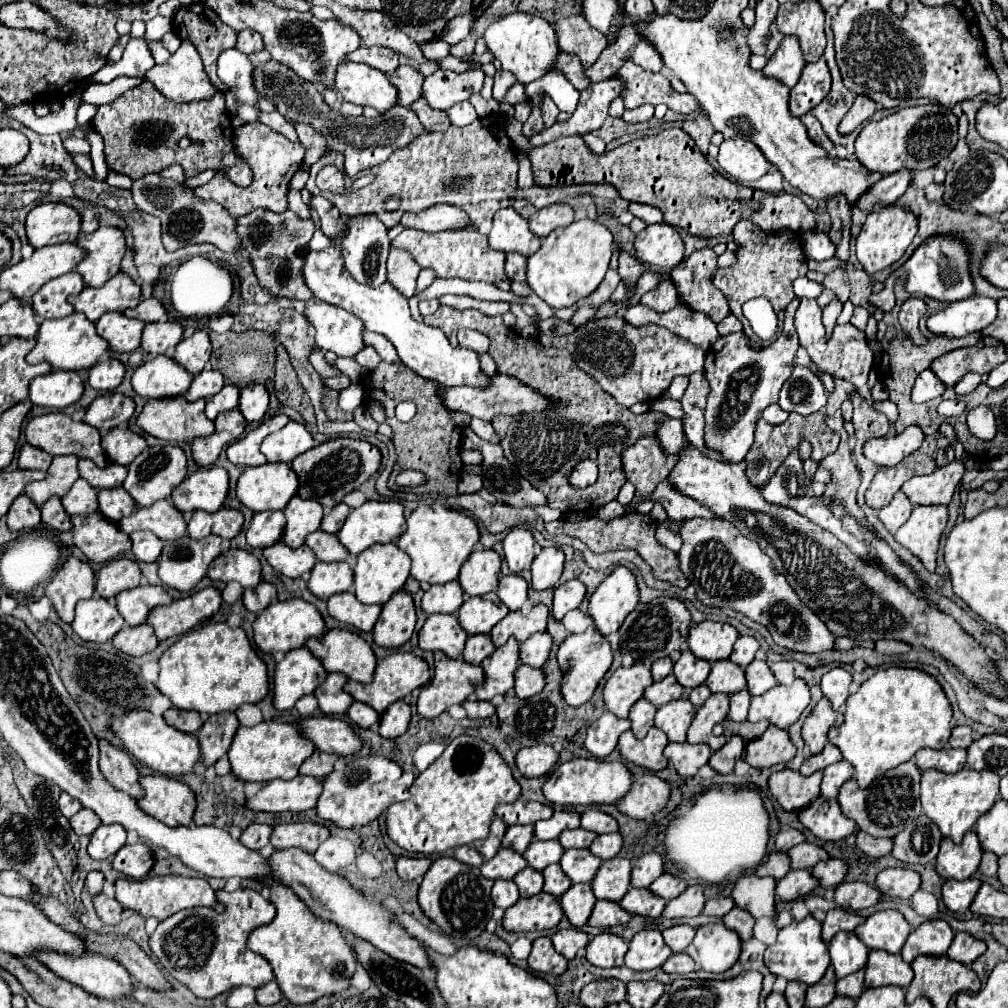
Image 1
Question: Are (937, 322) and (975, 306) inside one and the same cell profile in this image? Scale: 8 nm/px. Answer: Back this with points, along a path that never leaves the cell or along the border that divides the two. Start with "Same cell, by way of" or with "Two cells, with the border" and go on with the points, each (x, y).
Same cell, by way of (956, 314)

